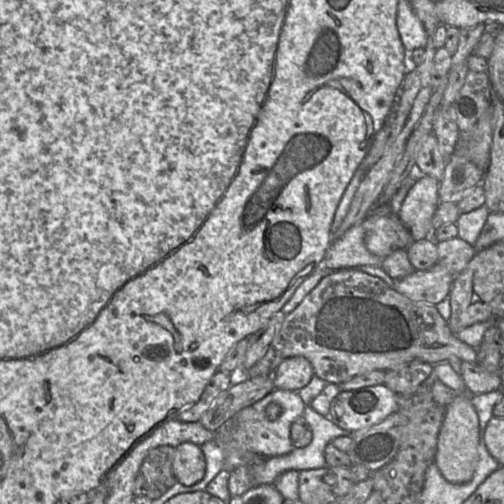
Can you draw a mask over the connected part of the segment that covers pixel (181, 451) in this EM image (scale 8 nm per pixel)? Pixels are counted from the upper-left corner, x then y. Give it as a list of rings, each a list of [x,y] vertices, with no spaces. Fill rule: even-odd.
[[[184,442],[175,448],[173,473],[179,483],[192,486],[201,481],[206,472],[206,460],[201,446]]]

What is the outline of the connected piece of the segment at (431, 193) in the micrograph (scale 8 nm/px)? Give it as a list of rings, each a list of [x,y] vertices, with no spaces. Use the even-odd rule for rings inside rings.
[[[423,175],[412,185],[400,204],[397,215],[409,231],[412,241],[431,237],[432,218],[440,203],[439,186],[438,180]]]

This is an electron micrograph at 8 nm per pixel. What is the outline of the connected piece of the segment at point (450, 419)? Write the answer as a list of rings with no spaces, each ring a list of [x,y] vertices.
[[[459,395],[447,407],[438,436],[435,463],[443,477],[453,484],[469,482],[478,463],[479,418],[471,402],[471,396]]]

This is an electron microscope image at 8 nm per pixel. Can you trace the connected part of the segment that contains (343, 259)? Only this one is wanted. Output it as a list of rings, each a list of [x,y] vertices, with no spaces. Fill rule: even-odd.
[[[362,223],[334,238],[327,248],[322,266],[331,270],[356,268],[362,265],[382,266],[385,258],[368,251],[364,243]]]

